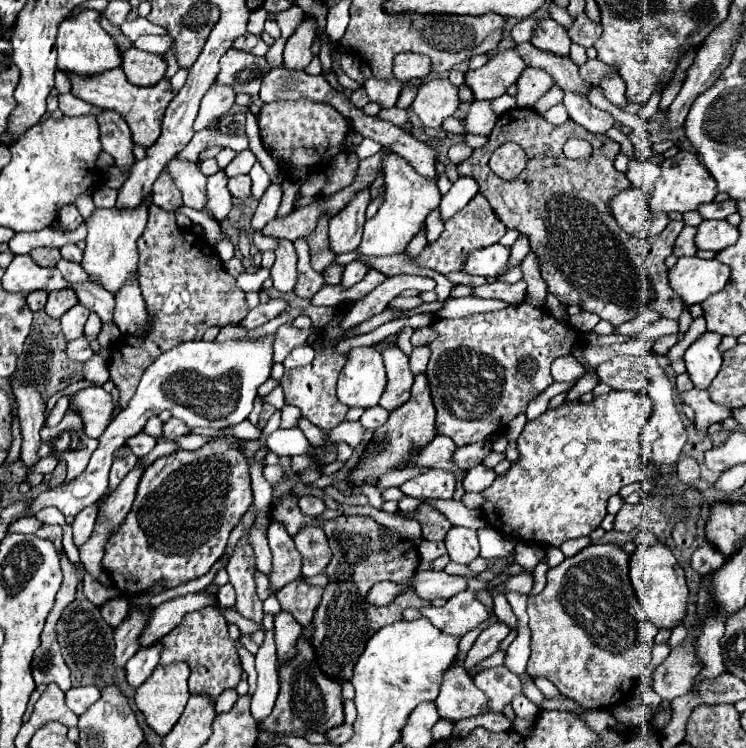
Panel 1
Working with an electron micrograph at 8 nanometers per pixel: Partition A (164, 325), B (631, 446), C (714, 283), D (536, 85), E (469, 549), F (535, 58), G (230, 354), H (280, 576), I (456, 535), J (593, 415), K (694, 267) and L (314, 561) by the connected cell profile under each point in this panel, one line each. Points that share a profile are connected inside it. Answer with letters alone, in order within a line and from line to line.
A
B J
C K
D
E I
F
G
H
L

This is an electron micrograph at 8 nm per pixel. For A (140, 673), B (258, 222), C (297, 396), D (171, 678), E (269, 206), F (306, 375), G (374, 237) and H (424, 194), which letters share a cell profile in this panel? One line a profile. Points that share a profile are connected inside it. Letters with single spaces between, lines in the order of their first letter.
A
B E
C F
D
G H

